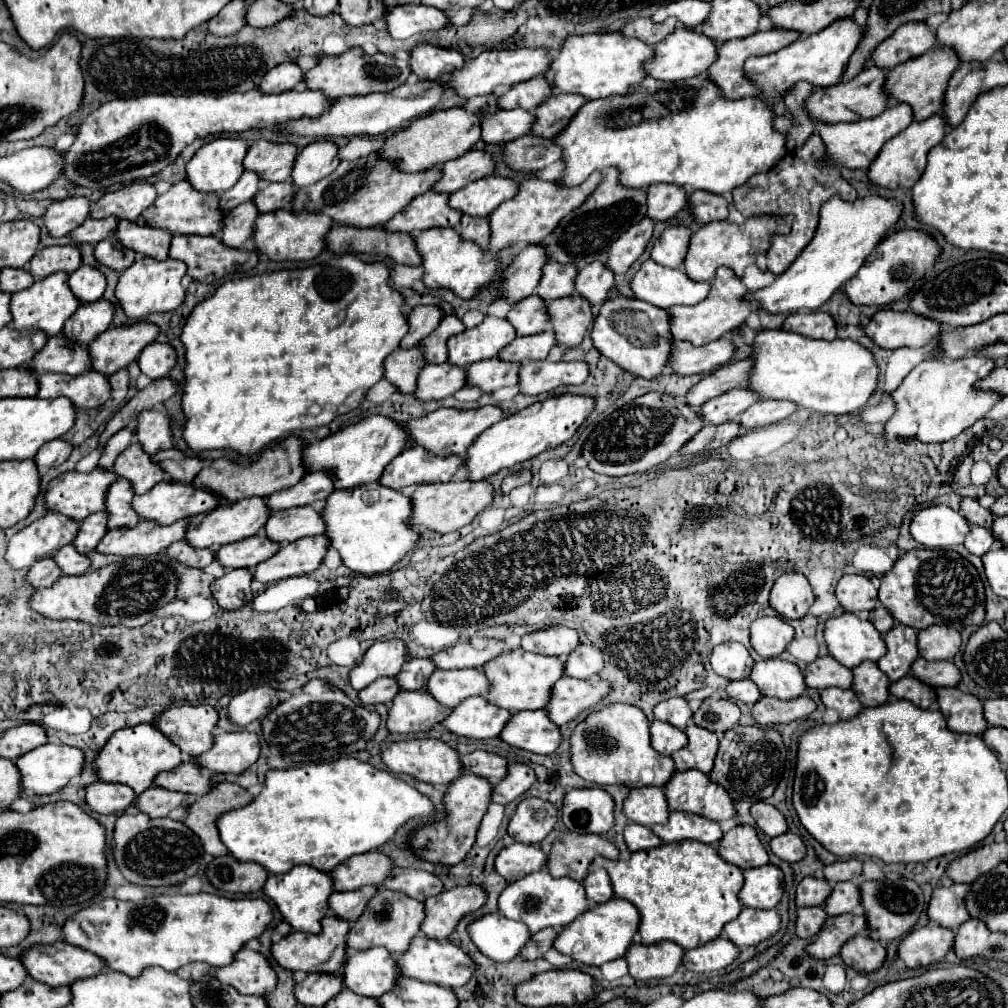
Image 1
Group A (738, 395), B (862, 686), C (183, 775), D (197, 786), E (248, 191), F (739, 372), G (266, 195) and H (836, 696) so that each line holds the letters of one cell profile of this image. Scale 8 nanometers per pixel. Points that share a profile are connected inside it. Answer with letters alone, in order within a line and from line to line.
A
B
C D
E
F
G
H

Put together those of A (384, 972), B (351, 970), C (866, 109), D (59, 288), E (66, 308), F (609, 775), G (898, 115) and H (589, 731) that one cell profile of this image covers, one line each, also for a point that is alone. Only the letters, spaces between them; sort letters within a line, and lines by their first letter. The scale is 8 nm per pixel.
A B
C
D E
F H
G

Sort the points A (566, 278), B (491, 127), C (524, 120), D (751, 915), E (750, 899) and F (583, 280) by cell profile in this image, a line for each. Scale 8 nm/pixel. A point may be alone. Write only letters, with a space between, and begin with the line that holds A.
A
B C
D
E
F

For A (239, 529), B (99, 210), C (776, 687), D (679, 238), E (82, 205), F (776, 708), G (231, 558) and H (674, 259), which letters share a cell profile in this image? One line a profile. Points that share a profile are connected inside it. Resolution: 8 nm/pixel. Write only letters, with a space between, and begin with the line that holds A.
A
B
C
D H
E
F
G

